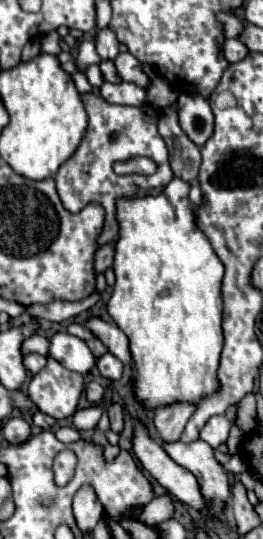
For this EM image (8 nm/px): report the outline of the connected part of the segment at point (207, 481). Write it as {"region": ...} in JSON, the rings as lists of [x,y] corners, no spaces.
{"region":[[[179,440],[179,442],[163,442],[163,450],[177,464],[181,464],[183,468],[187,468],[197,476],[203,496],[213,500],[211,514],[215,516],[219,510],[223,510],[231,490],[229,490],[229,478],[225,470],[213,456],[213,448],[203,440],[195,440],[189,444]]]}

